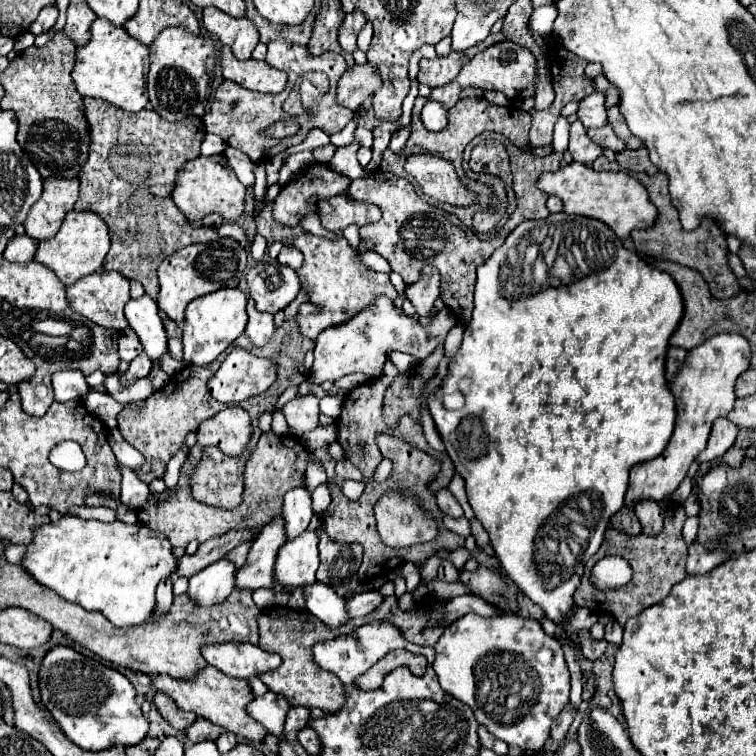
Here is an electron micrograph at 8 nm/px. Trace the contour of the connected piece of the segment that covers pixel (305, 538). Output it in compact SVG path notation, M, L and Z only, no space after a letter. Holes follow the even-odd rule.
M305 530L293 540L287 540L275 560L275 582L283 586L303 586L316 581L319 566L319 538L313 530ZM285 562L287 562L287 584L285 584Z

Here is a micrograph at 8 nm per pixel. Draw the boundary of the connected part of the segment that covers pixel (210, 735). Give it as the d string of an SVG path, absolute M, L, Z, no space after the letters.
M197 718L189 728L187 728L187 738L195 744L195 742L203 742L203 740L217 740L225 730L207 722L205 718Z

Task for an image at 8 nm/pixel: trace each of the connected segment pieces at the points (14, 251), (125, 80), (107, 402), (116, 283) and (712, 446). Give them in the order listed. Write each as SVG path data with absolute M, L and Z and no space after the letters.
M15 236L11 238L11 242L7 244L7 250L3 252L3 258L9 262L31 262L37 250L37 240L29 238L29 236Z
M97 18L91 24L91 40L87 42L87 46L77 48L75 68L71 76L81 96L101 98L127 112L139 112L149 102L147 88L145 88L147 70L149 70L147 46L131 38L127 30L107 22L107 18Z
M97 391L89 392L83 403L87 411L99 418L103 423L105 422L104 424L108 428L117 427L117 415L126 406L141 409L145 404L144 401L122 404L114 400L112 396Z
M95 272L91 276L83 276L81 280L77 280L75 284L71 284L67 288L67 302L69 302L71 310L89 318L97 326L111 328L111 330L117 330L117 332L127 328L123 308L125 308L129 298L131 298L129 296L129 280L123 278L117 272Z
M717 418L709 434L707 448L697 456L697 462L709 462L723 456L733 446L735 436L737 436L737 426L727 418Z

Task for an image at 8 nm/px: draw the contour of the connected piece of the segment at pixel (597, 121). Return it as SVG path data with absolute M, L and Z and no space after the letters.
M593 92L587 98L581 100L579 110L577 110L579 120L583 122L585 128L601 128L607 124L607 114L605 114L605 94L603 92Z

